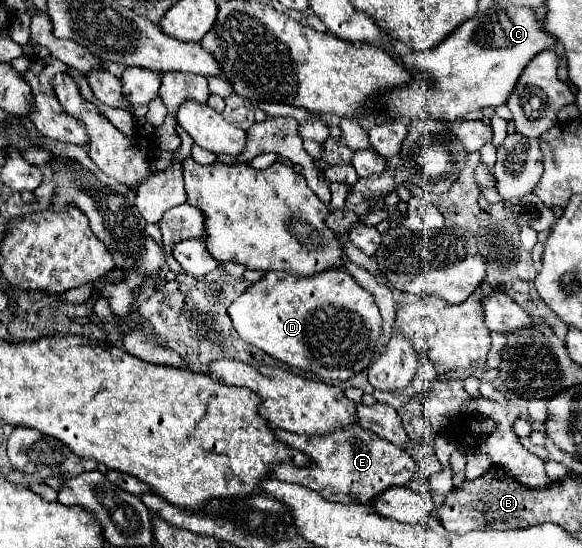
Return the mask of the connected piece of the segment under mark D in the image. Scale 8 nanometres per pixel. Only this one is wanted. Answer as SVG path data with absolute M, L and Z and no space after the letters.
M330 269L312 277L268 271L228 307L228 313L234 329L246 343L262 349L270 357L280 359L290 367L312 371L326 381L348 381L352 375L364 371L370 365L382 323L380 311L376 303L372 303L372 295L368 295L368 291L360 291L360 287L352 283L352 277L344 269Z

